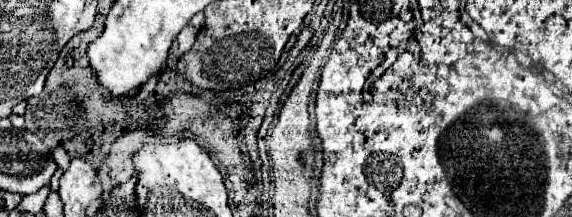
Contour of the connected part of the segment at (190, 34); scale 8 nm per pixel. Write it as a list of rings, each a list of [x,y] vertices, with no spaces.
[[[192,25],[184,27],[184,31],[180,31],[180,35],[178,35],[176,39],[178,39],[178,45],[180,45],[180,51],[182,51],[182,53],[186,53],[186,51],[194,45],[196,35],[198,35],[198,29],[192,27]]]

